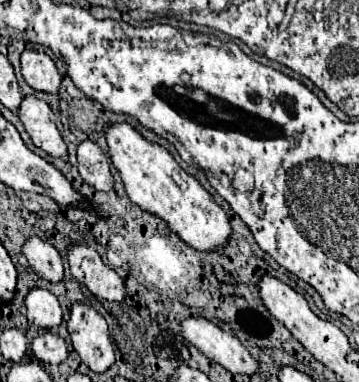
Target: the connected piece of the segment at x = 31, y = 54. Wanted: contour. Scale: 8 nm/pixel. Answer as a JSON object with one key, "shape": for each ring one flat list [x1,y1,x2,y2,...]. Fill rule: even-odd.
{"shape":[[26,50,22,56,22,76,38,92,56,94,60,88,60,72,46,52]]}

